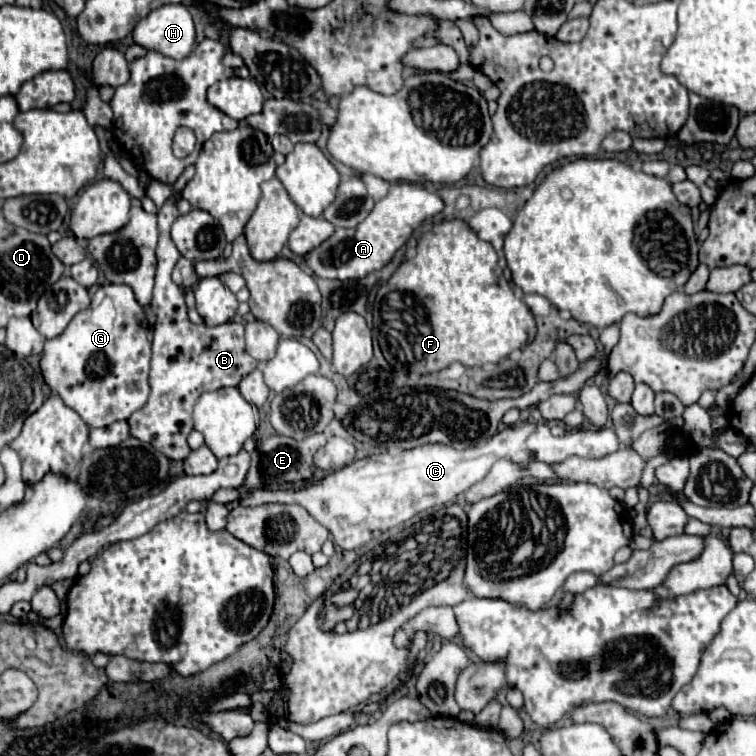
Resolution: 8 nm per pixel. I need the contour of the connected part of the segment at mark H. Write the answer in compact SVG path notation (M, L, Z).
M164 4L142 18L134 32L134 42L162 56L182 60L194 48L194 22L184 4Z

